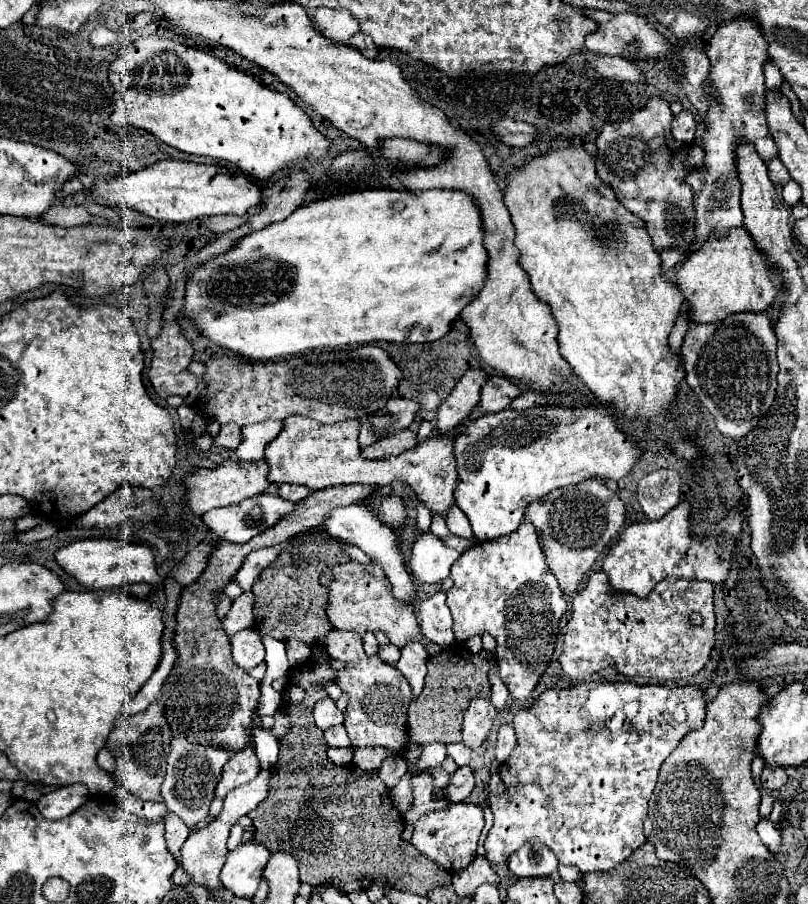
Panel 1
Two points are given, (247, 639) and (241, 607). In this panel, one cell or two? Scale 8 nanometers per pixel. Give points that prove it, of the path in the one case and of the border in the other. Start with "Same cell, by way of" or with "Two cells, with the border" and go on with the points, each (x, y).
Two cells, with the border (230, 638), (233, 635), (235, 635), (235, 633), (238, 633), (243, 629), (254, 627)

